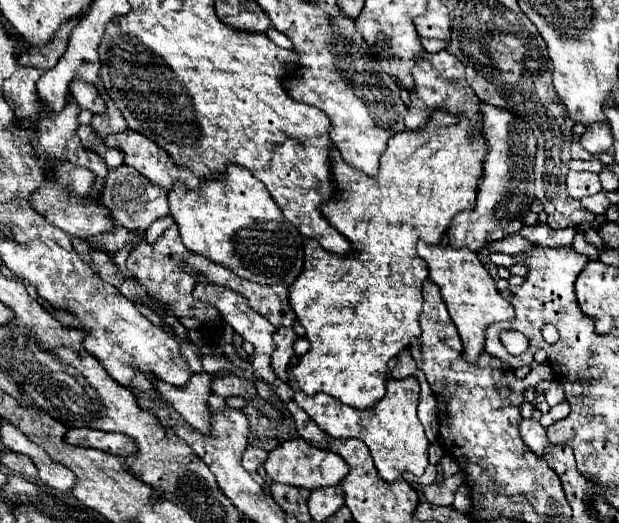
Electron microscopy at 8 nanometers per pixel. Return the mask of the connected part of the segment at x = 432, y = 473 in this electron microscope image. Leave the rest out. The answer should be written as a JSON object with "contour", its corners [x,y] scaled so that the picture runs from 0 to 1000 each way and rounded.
{"contour":[[[691,889],[691,897],[685,901],[685,908],[682,912],[672,912],[672,908],[653,908],[653,916],[656,920],[662,920],[662,924],[675,924],[675,927],[695,927],[701,916],[704,916],[704,889]]]}

